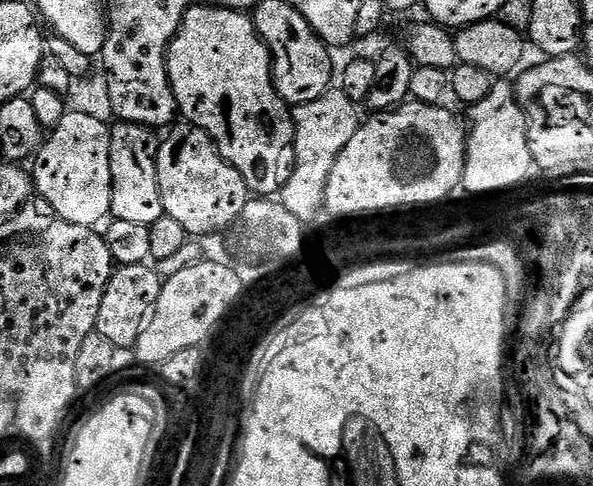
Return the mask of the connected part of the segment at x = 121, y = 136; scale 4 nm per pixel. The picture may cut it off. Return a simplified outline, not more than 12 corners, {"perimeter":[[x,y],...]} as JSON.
{"perimeter":[[146,125],[110,126],[111,212],[151,226],[165,216],[160,138]]}

